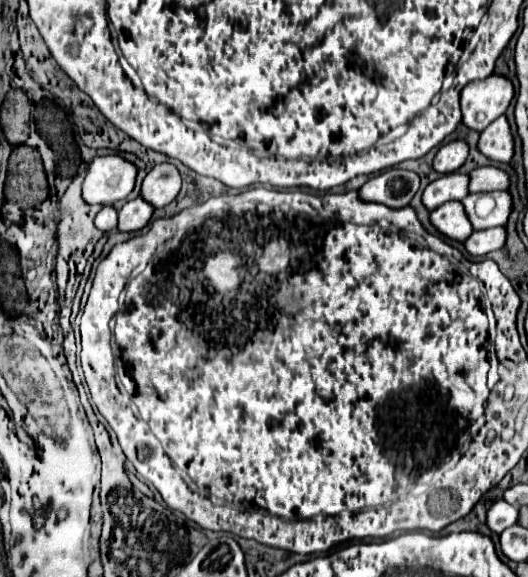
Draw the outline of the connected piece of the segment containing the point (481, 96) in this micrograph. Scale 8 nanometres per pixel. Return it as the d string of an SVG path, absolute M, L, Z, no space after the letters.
M492 74L486 80L470 82L460 94L462 124L470 130L482 132L506 112L512 96L512 82L504 76Z

